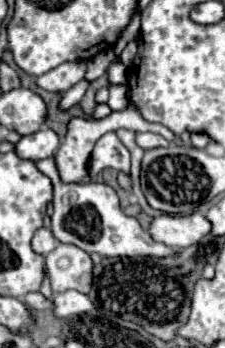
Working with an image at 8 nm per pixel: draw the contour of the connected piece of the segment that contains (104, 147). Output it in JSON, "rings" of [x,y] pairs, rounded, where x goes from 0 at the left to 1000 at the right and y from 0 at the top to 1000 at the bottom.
{"rings":[[[511,382],[493,388],[458,388],[431,411],[422,411],[422,428],[404,440],[404,457],[396,457],[396,491],[404,491],[404,509],[422,509],[440,491],[458,486],[520,486],[520,491],[547,491],[573,503],[573,480],[582,480],[582,451],[573,451],[573,434],[564,422],[529,405],[529,394]]]}

